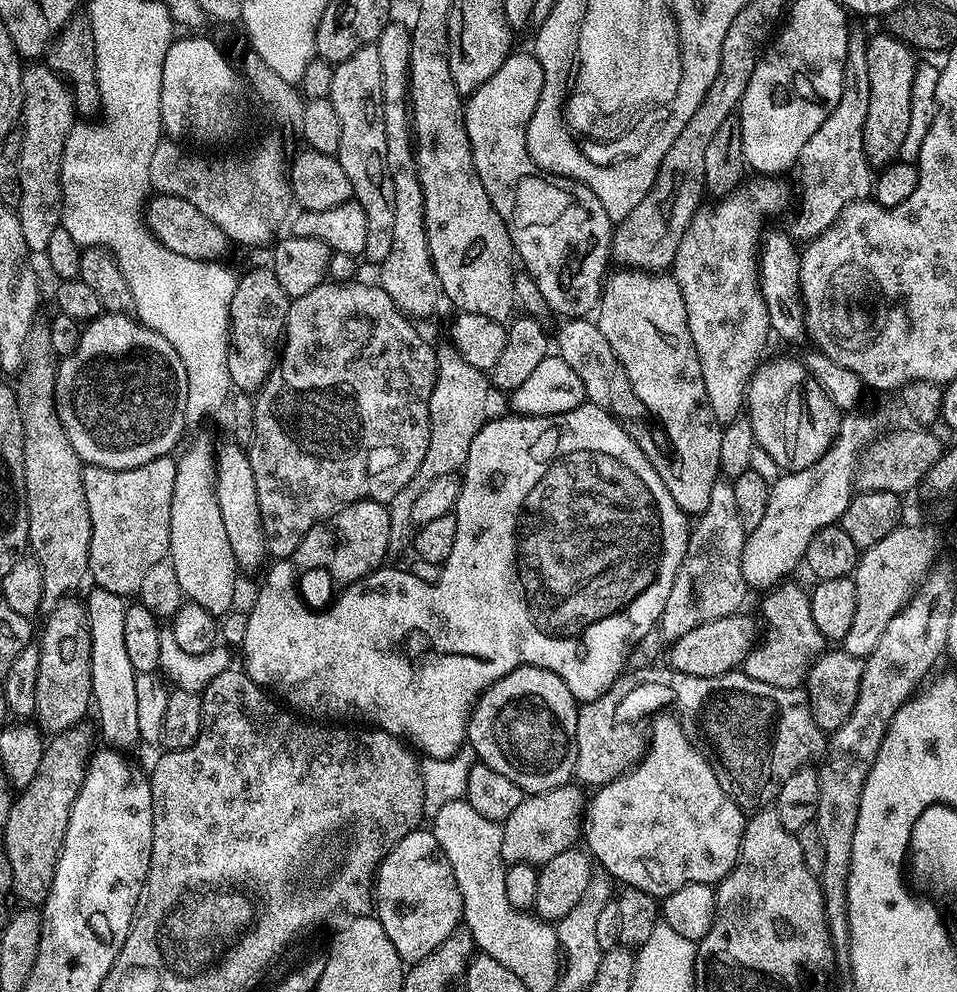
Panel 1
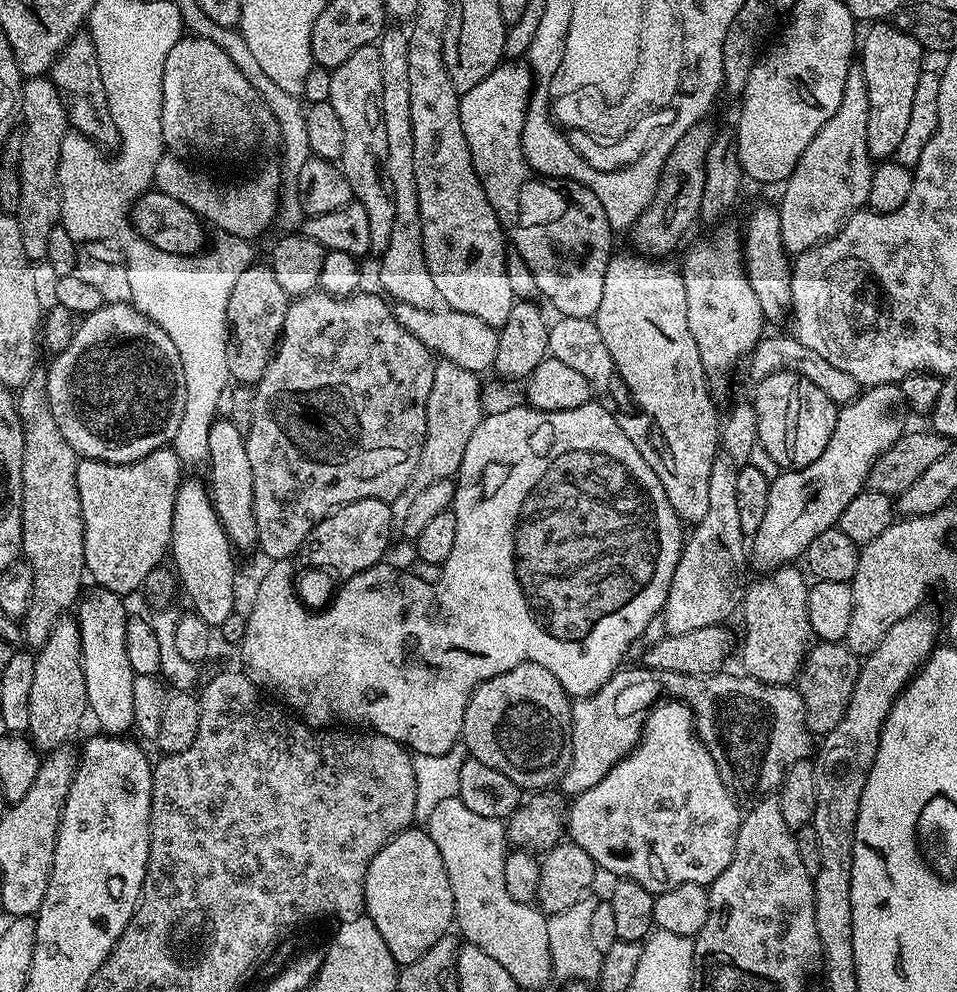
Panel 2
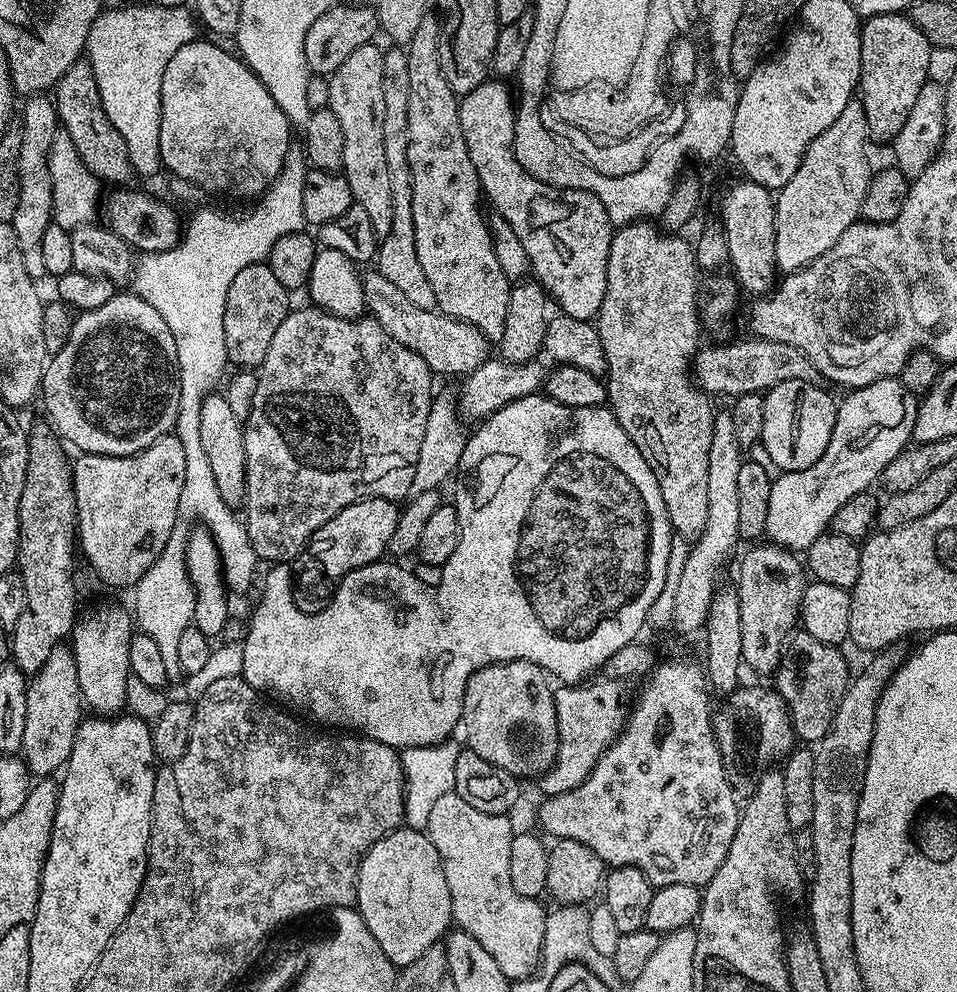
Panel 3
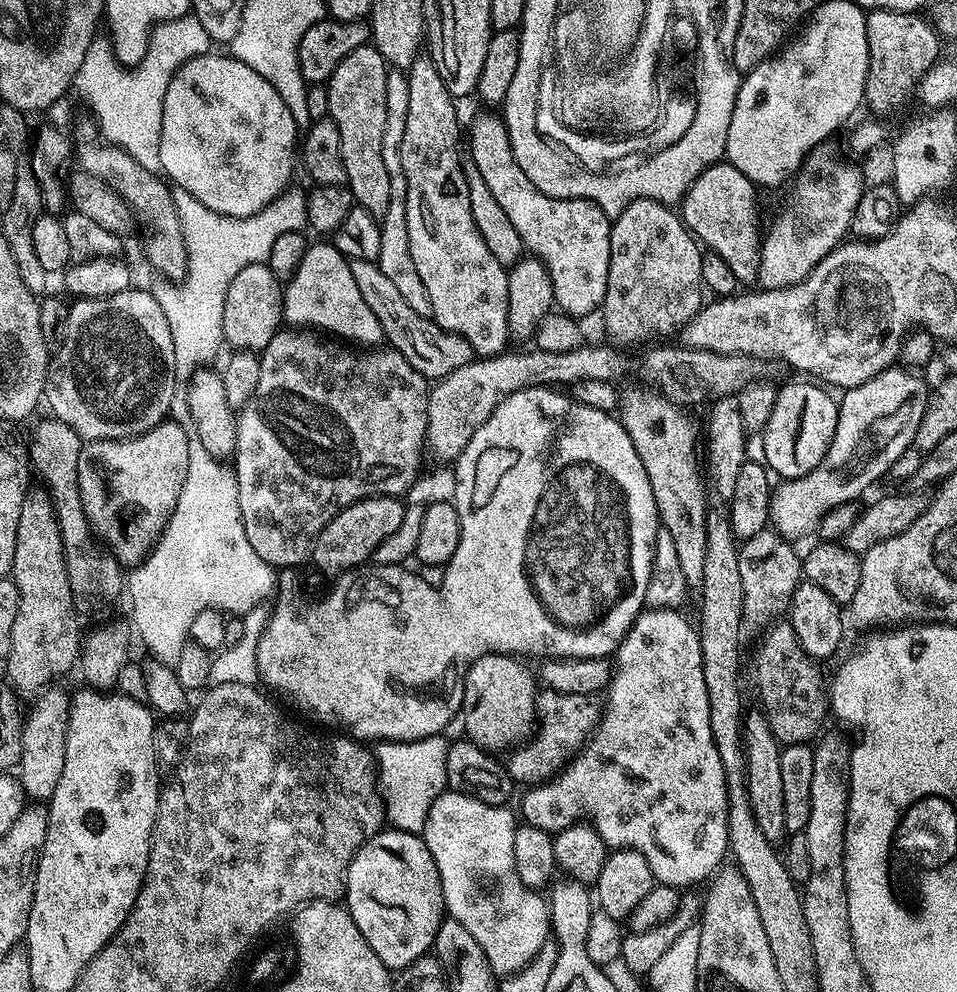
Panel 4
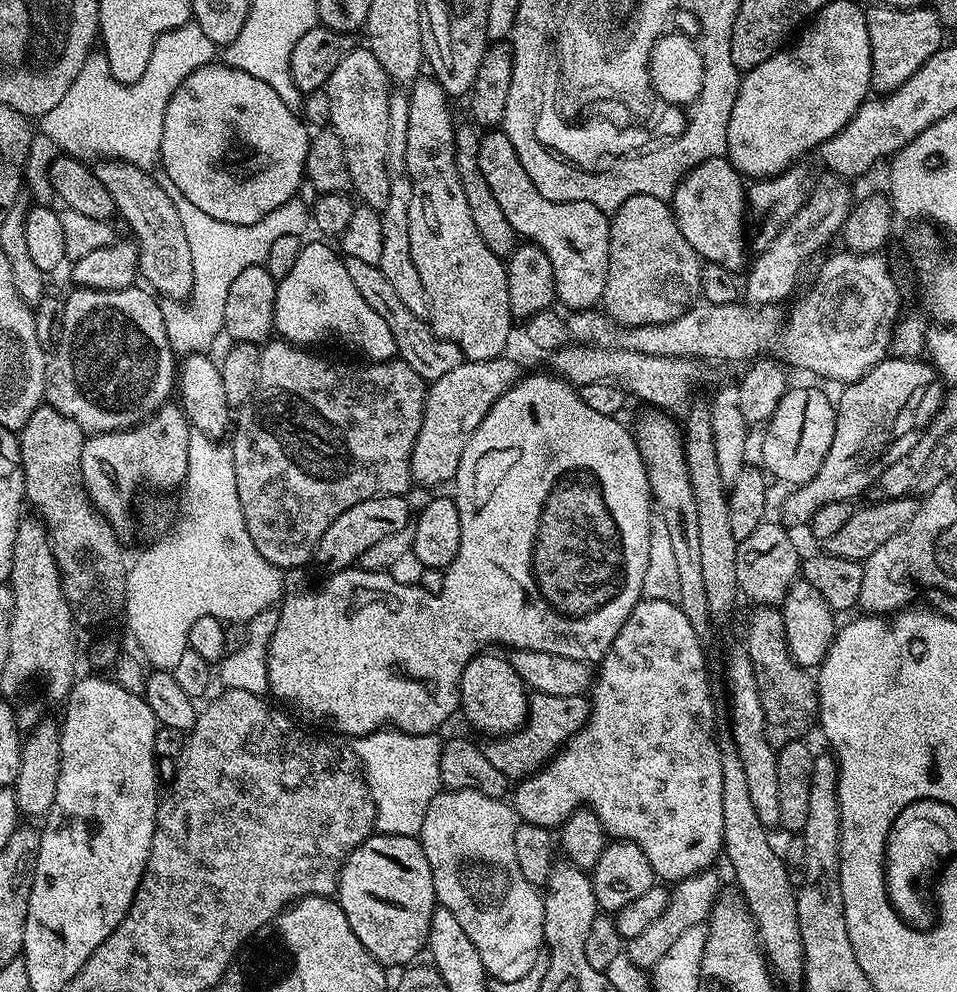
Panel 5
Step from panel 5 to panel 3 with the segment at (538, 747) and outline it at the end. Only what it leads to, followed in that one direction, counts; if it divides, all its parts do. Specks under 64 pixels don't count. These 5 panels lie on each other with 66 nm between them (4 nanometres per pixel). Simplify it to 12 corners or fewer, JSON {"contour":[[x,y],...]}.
{"contour":[[629,685],[555,689],[560,745],[545,797],[592,773],[628,722]]}

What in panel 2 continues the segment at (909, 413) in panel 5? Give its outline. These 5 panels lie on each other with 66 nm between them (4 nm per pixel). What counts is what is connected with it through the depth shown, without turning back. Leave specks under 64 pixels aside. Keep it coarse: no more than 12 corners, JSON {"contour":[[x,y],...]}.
{"contour":[[900,385],[837,411],[805,468],[772,480],[750,540],[764,570],[837,527],[872,463],[906,431]]}

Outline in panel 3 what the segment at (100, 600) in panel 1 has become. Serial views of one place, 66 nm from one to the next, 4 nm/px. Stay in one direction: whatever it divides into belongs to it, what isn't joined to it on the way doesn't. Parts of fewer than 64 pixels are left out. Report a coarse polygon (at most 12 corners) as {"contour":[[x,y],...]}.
{"contour":[[116,604],[73,624],[83,703],[125,707],[134,624]]}

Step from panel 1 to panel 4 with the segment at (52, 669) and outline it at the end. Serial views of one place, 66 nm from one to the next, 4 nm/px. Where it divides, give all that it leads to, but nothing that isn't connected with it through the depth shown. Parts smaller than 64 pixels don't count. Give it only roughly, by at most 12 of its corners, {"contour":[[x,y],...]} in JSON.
{"contour":[[48,686],[27,709],[18,775],[47,802],[66,766],[69,693]]}

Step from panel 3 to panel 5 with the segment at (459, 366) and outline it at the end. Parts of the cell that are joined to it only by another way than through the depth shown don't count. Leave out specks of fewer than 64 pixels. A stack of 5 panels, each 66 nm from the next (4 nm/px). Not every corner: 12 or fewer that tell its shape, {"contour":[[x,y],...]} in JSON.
{"contour":[[344,256],[358,294],[426,382],[464,363],[459,346],[410,314],[377,265]]}

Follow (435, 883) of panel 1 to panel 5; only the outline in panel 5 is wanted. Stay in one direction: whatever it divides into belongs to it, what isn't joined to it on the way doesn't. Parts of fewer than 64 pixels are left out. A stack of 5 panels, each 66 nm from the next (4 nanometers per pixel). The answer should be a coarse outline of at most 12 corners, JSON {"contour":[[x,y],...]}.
{"contour":[[373,834],[338,903],[385,966],[425,951],[438,907],[414,836]]}

